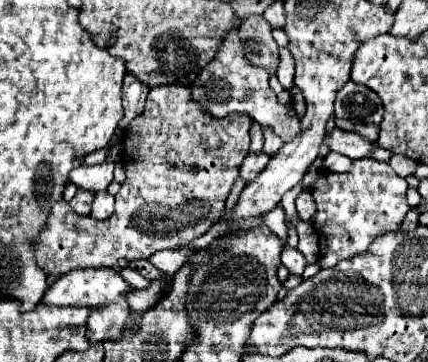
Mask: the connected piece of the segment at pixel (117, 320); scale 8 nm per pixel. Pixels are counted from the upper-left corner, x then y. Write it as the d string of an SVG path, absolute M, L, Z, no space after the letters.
M86 269L62 275L62 279L54 281L46 289L42 301L46 301L46 305L58 305L58 307L96 307L96 311L88 317L88 339L90 343L96 343L120 337L126 317L130 313L126 303L126 291L128 291L126 281L114 269L98 269L98 271Z

